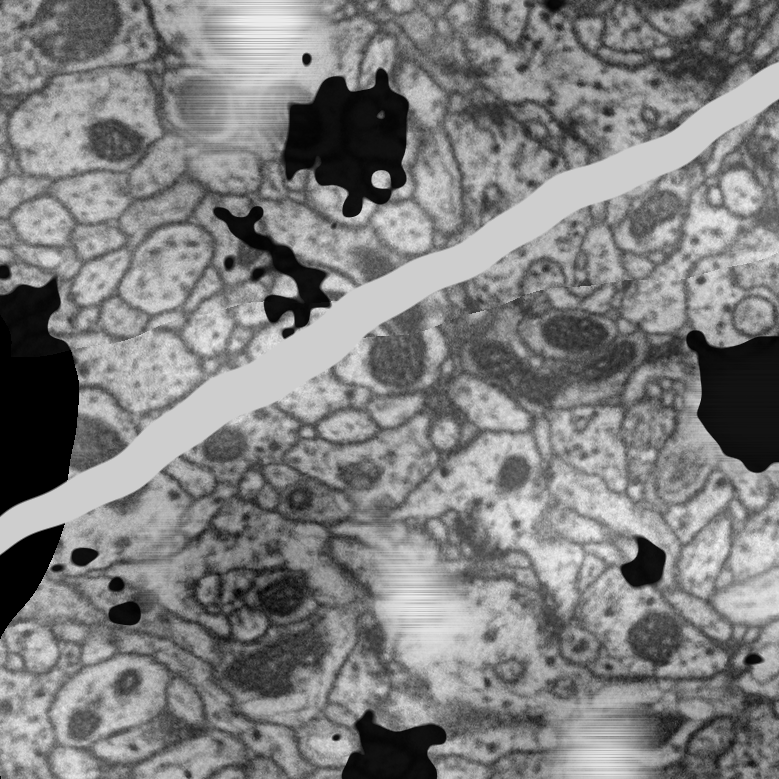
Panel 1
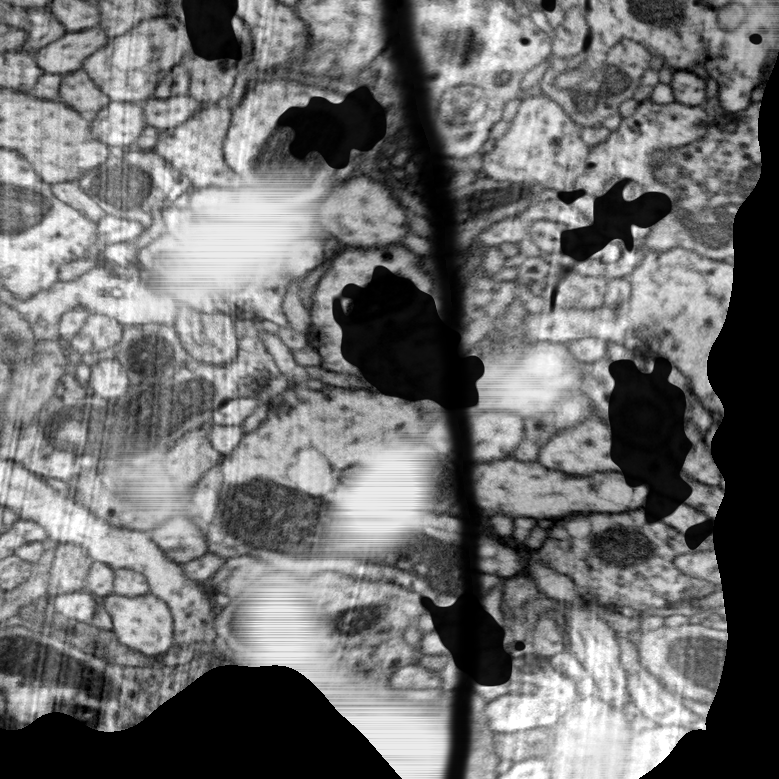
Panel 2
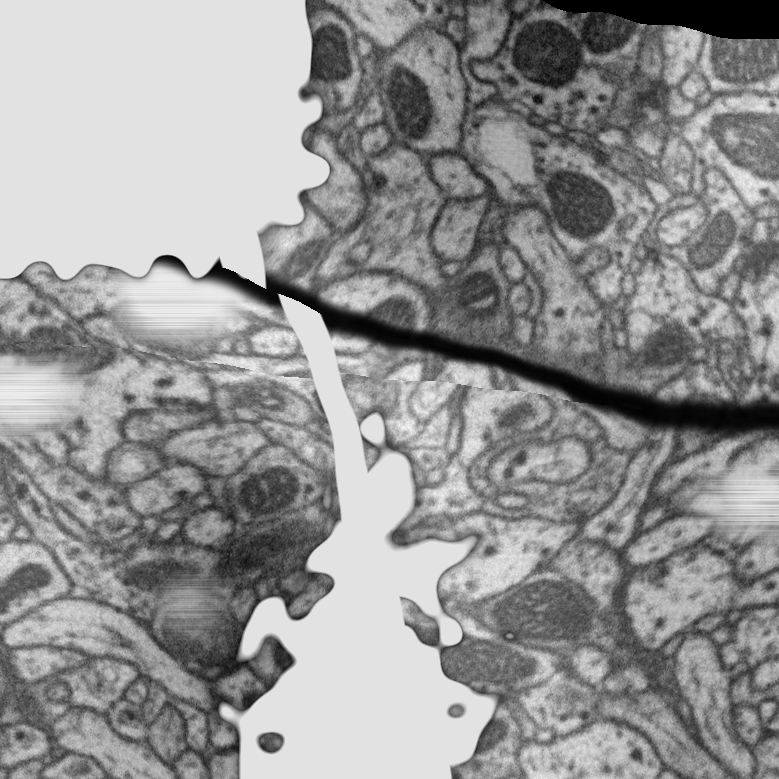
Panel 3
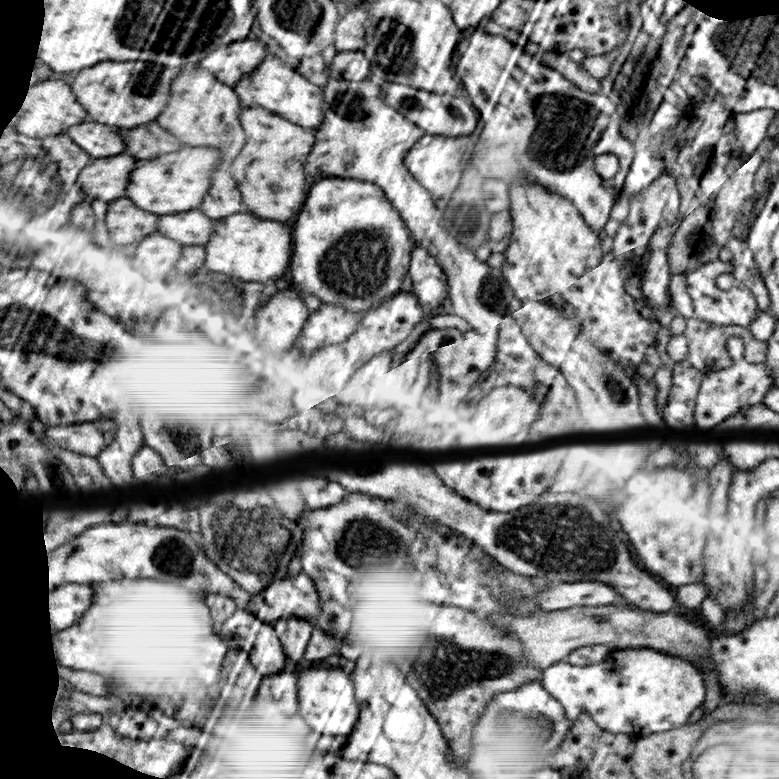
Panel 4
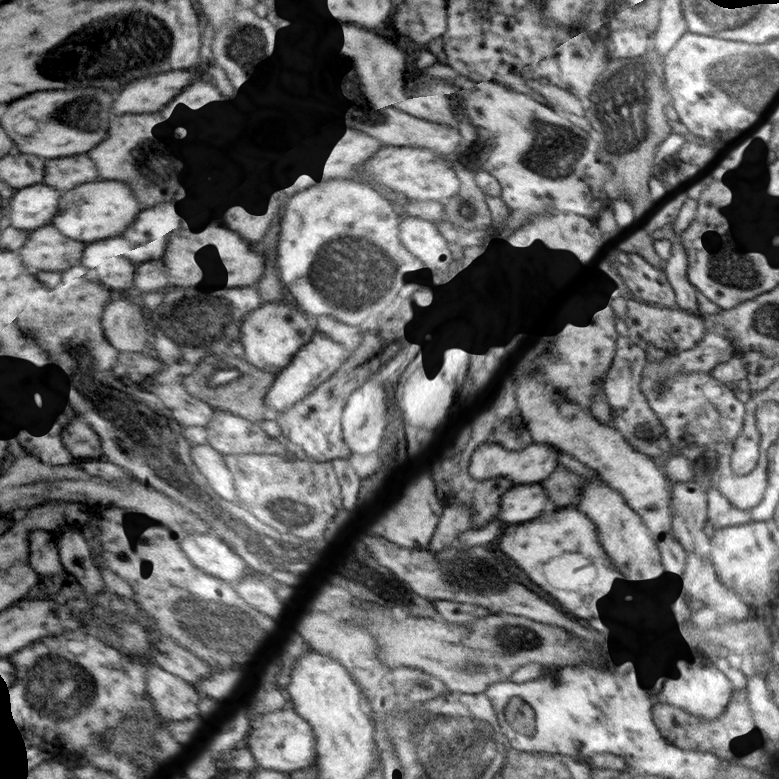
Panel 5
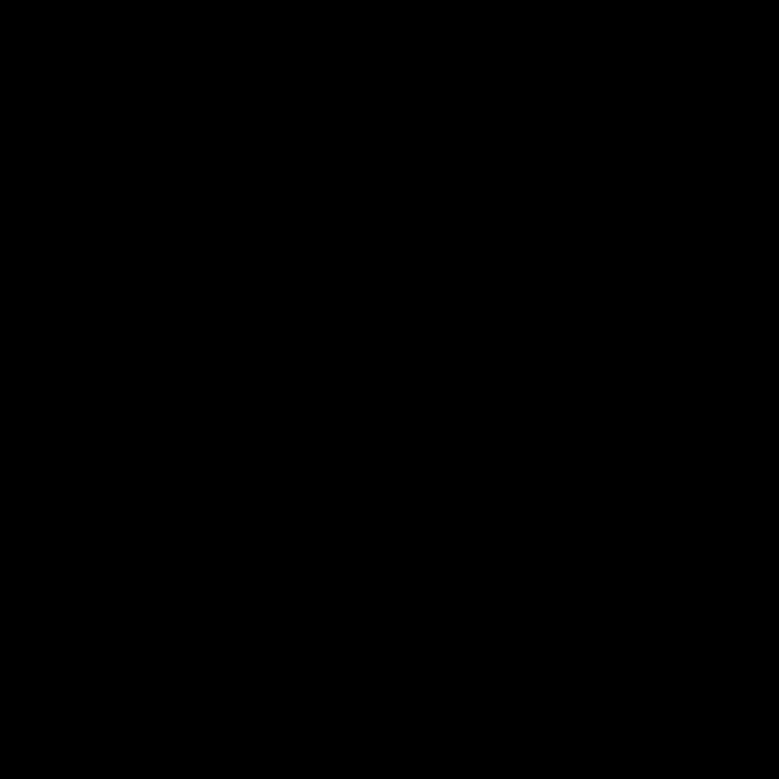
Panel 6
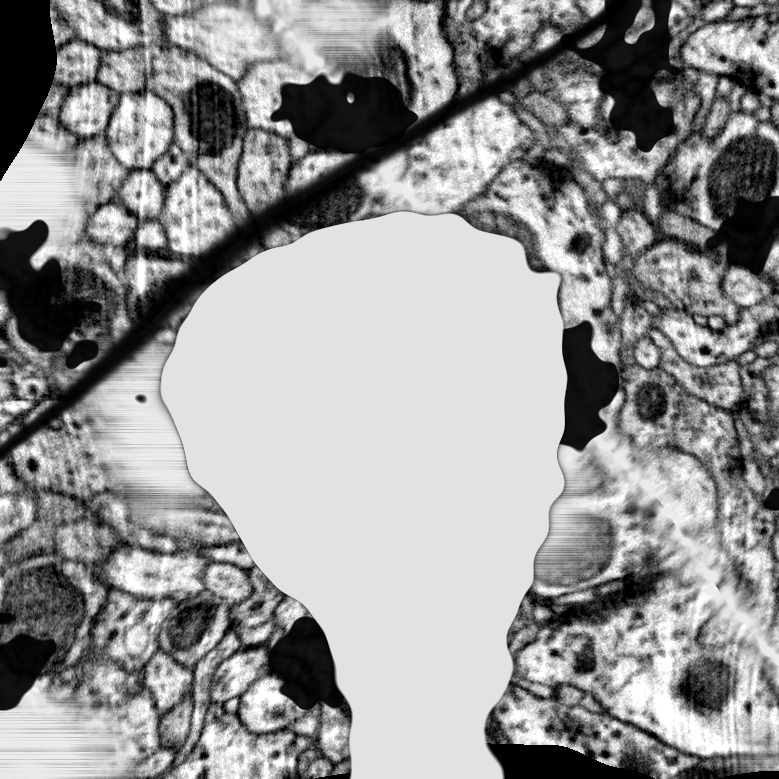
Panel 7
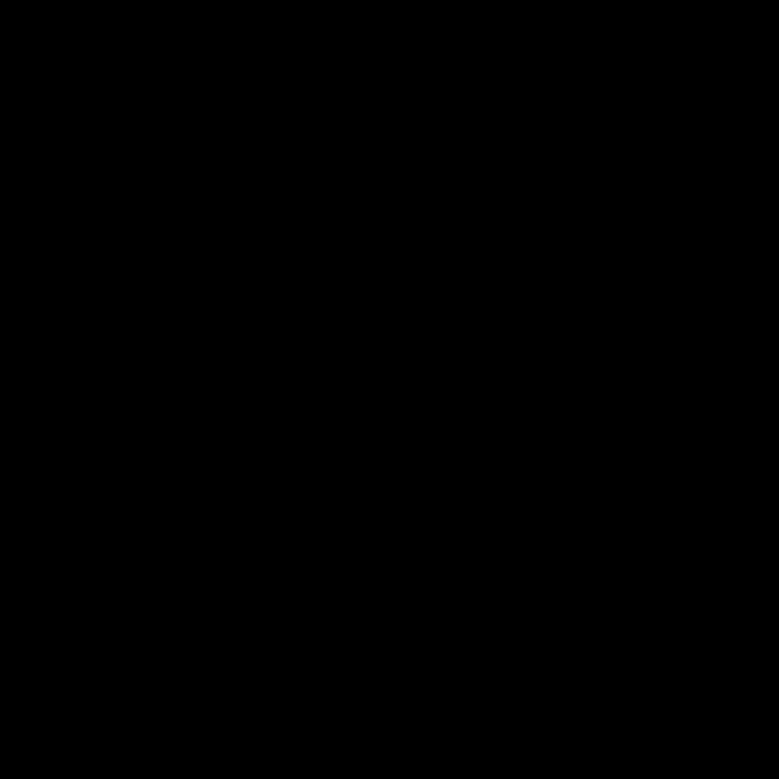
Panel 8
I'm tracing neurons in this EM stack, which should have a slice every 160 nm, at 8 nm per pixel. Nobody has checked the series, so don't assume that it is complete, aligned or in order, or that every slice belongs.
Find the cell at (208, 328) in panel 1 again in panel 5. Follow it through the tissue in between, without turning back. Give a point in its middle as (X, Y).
(114, 270)

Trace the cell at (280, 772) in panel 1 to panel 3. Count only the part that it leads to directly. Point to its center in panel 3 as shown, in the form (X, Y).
(168, 738)

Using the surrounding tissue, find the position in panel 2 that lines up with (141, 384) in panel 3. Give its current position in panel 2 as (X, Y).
(72, 231)

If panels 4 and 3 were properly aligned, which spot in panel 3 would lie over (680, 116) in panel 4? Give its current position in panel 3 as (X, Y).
(690, 203)

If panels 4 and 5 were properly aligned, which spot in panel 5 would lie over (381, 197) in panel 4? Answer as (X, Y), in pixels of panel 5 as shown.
(372, 200)

